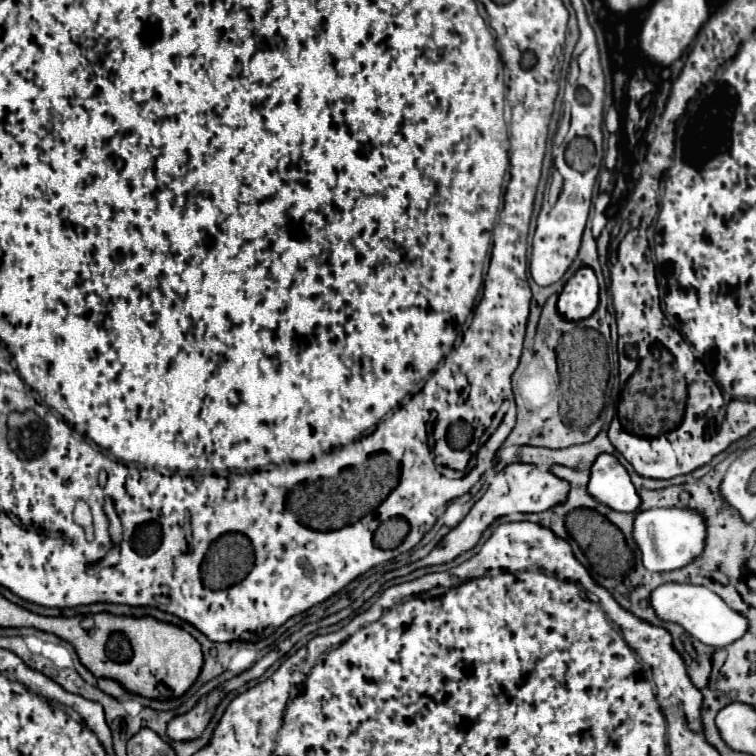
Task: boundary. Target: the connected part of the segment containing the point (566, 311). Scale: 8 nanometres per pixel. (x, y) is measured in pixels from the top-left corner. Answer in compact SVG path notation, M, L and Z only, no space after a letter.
M582 267L566 283L558 299L558 313L568 321L580 321L590 317L598 307L598 279L592 267Z

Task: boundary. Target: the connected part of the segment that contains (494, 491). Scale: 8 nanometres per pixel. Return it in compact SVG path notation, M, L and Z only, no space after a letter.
M512 463L508 467L504 467L494 481L490 483L488 491L484 493L484 497L480 501L476 501L476 505L470 509L470 513L464 517L462 523L458 523L440 545L436 545L428 557L412 563L410 571L426 567L426 565L442 565L448 563L452 559L456 559L460 553L470 551L480 535L484 533L484 529L498 517L502 515L510 515L510 513L540 513L546 511L554 505L560 505L568 499L570 493L570 483L562 481L560 477L554 477L554 473L550 473L548 469L540 469L536 465L528 465L528 463Z

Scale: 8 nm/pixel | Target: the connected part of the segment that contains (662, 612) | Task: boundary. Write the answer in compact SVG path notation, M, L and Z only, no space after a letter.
M664 583L658 589L652 591L650 603L656 611L656 615L662 621L674 621L682 625L692 637L700 639L706 645L712 647L726 647L748 631L748 619L734 611L730 605L726 605L714 591L700 585L680 585L680 583Z

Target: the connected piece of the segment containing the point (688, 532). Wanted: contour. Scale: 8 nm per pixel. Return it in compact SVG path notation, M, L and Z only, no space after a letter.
M684 507L638 511L634 521L634 541L642 553L642 563L648 571L672 571L688 565L704 553L706 519L700 511Z

